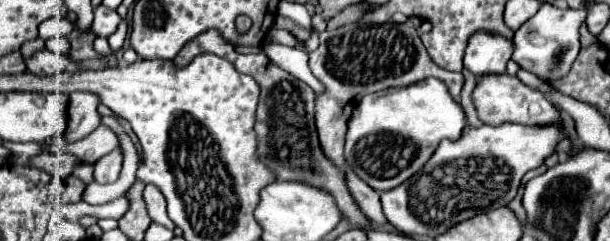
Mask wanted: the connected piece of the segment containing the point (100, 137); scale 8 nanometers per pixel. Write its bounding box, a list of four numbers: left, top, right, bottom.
[61,124,119,164]

